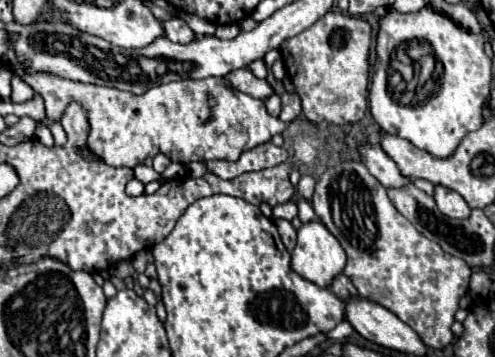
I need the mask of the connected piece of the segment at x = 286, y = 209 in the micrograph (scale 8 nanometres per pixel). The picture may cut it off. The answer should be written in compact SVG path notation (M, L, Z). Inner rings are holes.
M286 202L286 204L280 204L280 206L272 208L272 220L278 220L278 218L292 220L296 214L298 214L298 208L296 208L294 202Z

